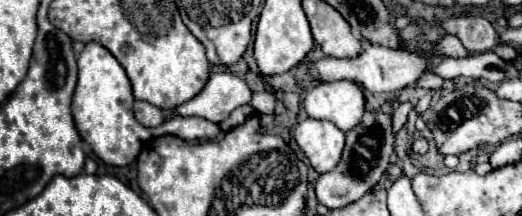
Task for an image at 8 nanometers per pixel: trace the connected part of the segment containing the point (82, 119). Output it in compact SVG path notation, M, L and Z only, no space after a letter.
M97 43L85 45L85 49L81 51L81 55L77 59L77 65L79 65L79 79L77 79L77 87L73 93L73 105L71 105L75 127L81 135L81 139L85 143L89 143L93 153L107 165L125 167L125 165L133 163L137 159L143 143L147 143L155 137L161 137L161 135L177 135L187 141L195 141L195 139L213 141L221 133L217 123L205 121L201 117L181 117L181 115L177 115L153 129L143 127L133 115L135 99L133 99L131 83L129 83L125 69L105 47L97 45Z

